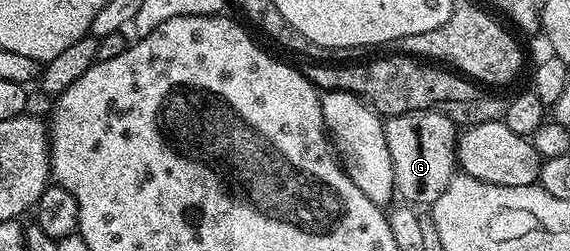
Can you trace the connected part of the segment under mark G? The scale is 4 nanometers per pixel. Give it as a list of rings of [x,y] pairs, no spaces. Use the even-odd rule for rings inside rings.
[[[420,109],[395,115],[385,121],[387,151],[391,151],[393,187],[402,202],[413,207],[432,206],[443,195],[447,183],[455,176],[457,164],[458,126],[437,110]]]

